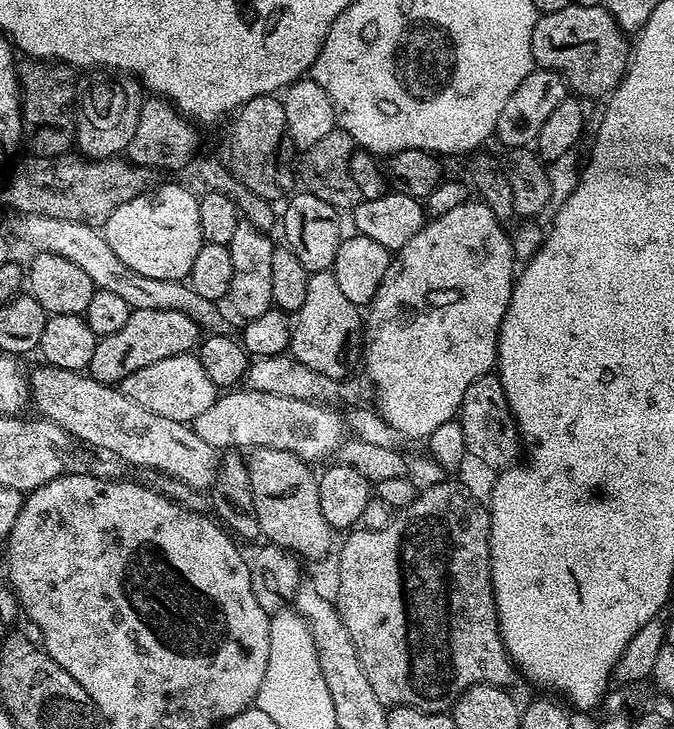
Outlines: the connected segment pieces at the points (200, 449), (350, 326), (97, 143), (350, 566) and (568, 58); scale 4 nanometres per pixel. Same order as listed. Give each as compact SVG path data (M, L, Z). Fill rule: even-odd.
M43 365L30 376L30 396L41 417L59 425L71 437L80 438L117 459L162 472L197 490L209 489L218 475L215 449L183 421L146 410L127 393L102 384L81 372Z
M331 270L311 273L306 282L306 298L292 320L290 355L299 363L323 375L344 378L362 360L362 333L365 321L361 309L338 287Z
M112 78L100 80L88 89L83 89L78 100L78 124L76 144L79 155L89 160L104 160L119 157L134 138L134 130L140 121L140 92L142 85L135 78Z
M436 484L425 492L423 489L410 507L399 509L389 519L388 524L382 526L382 530L370 530L360 526L345 536L348 537L340 548L340 585L336 588L334 603L339 608L342 622L354 642L362 670L370 686L374 686L374 694L378 694L381 704L443 713L451 709L457 698L475 684L508 686L512 680L512 672L514 676L514 665L508 658L504 643L500 640L500 625L496 622L496 599L492 593L492 559L488 541L490 518L487 507L481 501L479 504L460 484Z
M569 2L562 10L537 15L530 46L533 61L541 68L558 73L580 98L607 97L615 92L628 70L629 37L603 6L578 6Z

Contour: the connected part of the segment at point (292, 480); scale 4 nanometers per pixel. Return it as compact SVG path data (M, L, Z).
M256 448L251 454L247 461L260 536L305 561L322 559L332 548L334 530L322 518L322 506L318 506L317 473L312 473L304 460L284 449Z

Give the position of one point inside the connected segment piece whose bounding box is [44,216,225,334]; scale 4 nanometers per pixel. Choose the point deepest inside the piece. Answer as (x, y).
(86, 246)

